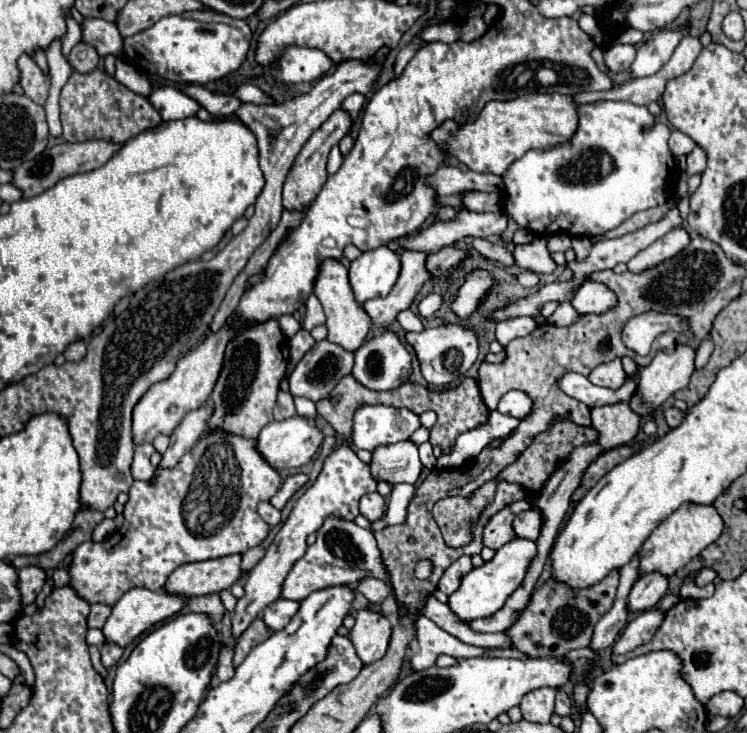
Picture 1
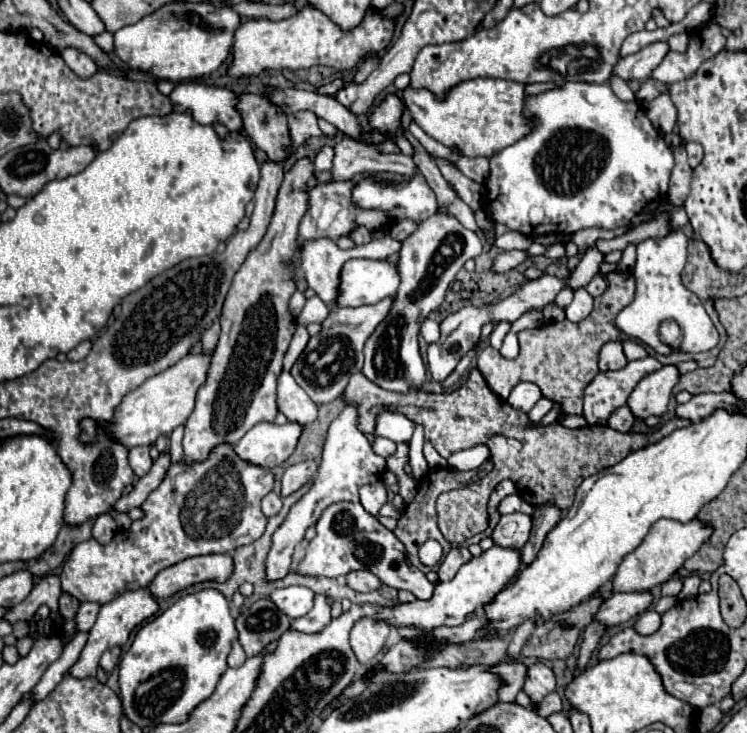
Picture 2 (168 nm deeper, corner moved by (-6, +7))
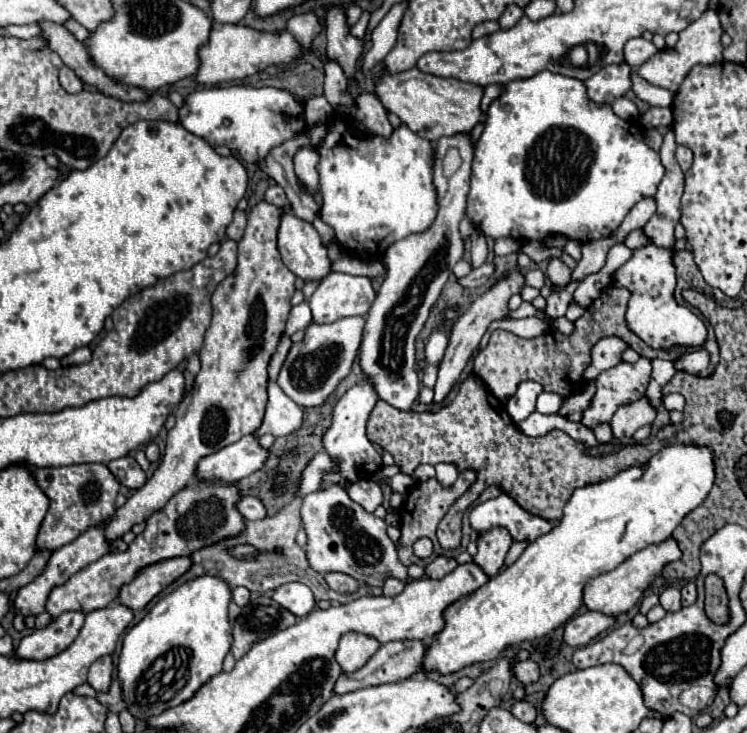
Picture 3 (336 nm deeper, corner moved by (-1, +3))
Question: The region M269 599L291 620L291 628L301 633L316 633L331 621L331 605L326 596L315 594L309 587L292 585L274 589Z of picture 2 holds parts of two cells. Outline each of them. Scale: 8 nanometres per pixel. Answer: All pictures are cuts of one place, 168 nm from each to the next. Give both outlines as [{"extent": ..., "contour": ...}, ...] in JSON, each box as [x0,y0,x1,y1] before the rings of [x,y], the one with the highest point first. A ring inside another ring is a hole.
[{"extent":[269,585,315,620],"contour":[[[292,585],[281,589],[274,589],[269,599],[278,609],[286,613],[290,620],[299,619],[312,610],[315,593],[309,587]]]},{"extent":[291,594,331,633],"contour":[[[315,594],[312,610],[299,619],[291,620],[291,628],[301,633],[316,633],[331,621],[330,609],[326,596]]]}]

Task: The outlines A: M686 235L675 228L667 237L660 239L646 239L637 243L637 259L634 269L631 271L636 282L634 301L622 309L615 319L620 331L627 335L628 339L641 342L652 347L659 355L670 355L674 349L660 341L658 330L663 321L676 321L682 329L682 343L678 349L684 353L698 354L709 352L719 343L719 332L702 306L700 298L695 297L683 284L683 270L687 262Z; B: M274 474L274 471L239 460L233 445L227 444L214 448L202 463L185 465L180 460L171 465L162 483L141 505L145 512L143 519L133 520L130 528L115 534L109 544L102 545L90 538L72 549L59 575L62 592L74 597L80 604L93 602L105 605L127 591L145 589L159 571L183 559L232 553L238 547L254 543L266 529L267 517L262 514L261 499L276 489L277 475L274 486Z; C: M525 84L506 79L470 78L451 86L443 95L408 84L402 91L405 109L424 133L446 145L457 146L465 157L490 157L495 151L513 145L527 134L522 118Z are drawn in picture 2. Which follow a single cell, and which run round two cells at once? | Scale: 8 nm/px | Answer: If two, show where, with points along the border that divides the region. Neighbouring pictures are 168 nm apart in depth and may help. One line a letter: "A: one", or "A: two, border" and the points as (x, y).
A: one
B: one
C: one

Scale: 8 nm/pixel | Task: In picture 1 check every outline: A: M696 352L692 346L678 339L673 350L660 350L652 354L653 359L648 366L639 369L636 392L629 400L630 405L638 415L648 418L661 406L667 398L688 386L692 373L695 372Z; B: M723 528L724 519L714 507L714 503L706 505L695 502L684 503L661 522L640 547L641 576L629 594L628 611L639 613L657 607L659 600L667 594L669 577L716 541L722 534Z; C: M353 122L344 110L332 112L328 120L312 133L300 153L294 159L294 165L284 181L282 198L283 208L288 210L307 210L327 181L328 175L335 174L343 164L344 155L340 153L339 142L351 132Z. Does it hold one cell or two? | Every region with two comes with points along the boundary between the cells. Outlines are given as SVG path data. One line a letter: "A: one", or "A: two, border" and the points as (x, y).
A: one
B: two, border (641, 575), (648, 571), (657, 570), (669, 576)
C: two, border (338, 145), (335, 144), (330, 149), (327, 157), (326, 171), (329, 174)

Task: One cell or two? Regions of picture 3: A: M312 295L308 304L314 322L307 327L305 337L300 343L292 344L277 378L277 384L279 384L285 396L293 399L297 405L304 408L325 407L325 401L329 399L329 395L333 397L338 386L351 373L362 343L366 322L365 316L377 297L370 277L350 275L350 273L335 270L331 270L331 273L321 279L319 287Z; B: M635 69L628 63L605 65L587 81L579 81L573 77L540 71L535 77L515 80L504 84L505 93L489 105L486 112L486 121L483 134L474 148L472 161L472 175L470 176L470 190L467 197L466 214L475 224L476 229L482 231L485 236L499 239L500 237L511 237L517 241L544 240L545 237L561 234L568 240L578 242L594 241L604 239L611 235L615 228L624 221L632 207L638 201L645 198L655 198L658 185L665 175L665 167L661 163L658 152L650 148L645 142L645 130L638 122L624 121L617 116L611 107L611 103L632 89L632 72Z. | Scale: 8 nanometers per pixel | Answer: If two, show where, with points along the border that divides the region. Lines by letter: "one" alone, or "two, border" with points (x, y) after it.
A: two, border (364, 317), (362, 315), (354, 315), (345, 316), (332, 322), (314, 322)
B: two, border (585, 82), (586, 93), (591, 100), (610, 104)

